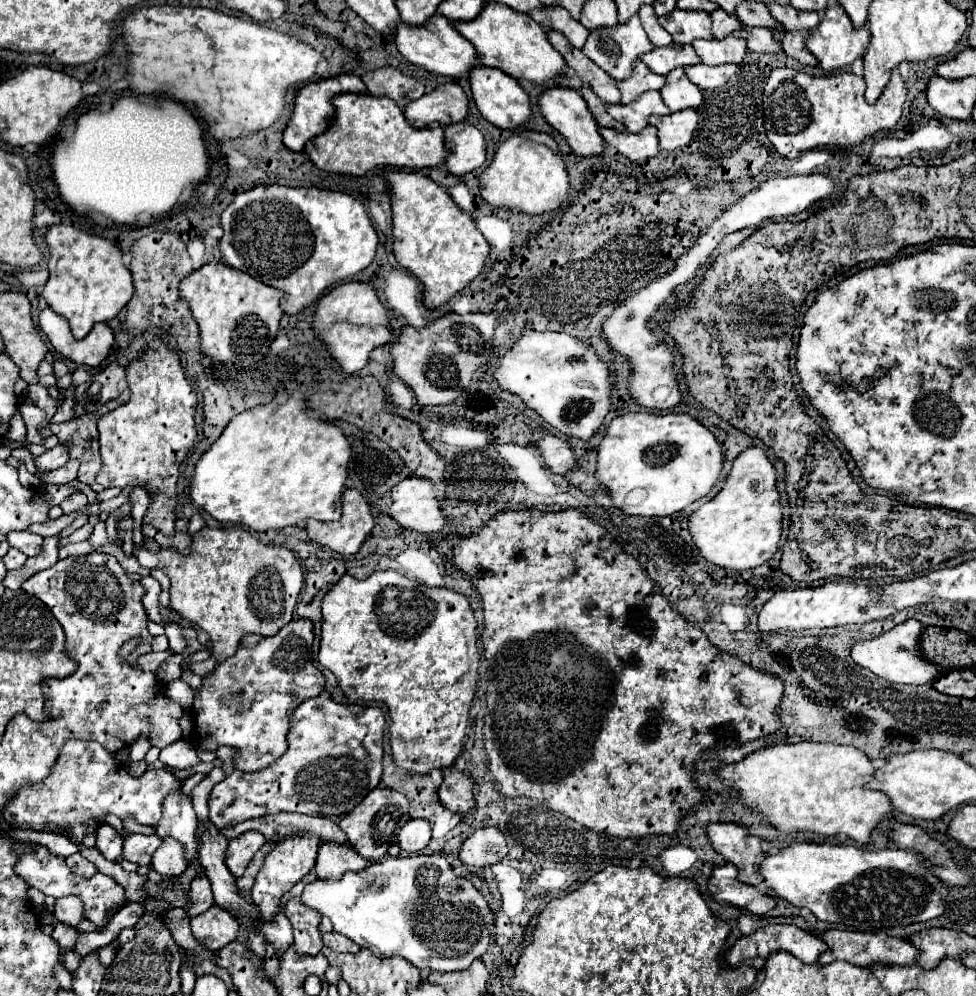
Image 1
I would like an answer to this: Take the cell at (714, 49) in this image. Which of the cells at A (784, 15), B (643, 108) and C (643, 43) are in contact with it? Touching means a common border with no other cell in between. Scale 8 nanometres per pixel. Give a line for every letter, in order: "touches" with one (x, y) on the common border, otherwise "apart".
A: apart
B: apart
C: apart

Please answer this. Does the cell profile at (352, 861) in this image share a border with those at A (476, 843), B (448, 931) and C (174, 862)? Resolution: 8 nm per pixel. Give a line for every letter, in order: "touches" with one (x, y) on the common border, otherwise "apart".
A: apart
B: touches (342, 875)
C: apart

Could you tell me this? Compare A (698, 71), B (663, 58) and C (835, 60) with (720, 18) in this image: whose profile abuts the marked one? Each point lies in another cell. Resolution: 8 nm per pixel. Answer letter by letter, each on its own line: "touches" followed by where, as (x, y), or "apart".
A: apart
B: apart
C: apart

